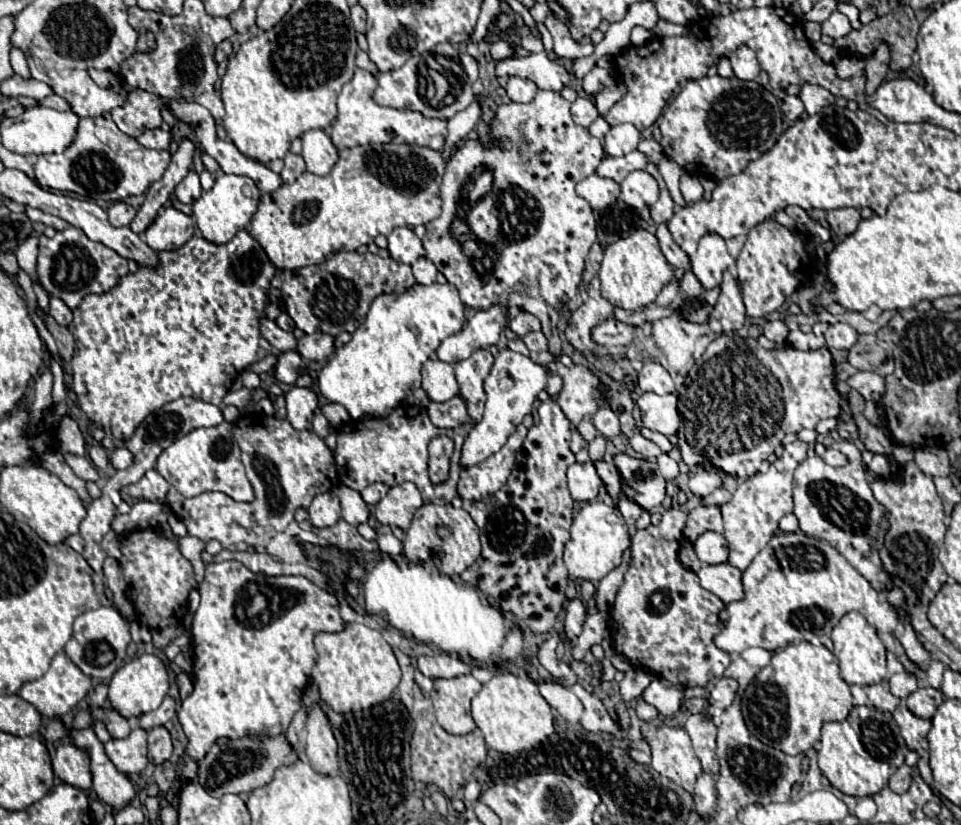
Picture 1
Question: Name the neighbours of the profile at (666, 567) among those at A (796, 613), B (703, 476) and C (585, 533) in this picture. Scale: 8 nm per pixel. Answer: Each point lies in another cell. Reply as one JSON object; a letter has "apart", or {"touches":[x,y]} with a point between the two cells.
{"A":{"touches":[720,632]},"B":"apart","C":{"touches":[631,538]}}

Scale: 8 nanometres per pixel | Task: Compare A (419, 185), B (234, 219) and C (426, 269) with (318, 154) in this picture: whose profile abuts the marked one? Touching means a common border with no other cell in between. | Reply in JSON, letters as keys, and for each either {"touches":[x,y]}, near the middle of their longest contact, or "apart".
{"A":{"touches":[328,172]},"B":"apart","C":"apart"}

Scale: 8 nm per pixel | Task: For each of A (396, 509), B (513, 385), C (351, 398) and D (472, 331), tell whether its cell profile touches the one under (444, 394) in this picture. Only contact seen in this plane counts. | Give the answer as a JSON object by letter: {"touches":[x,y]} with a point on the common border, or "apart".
{"A":"apart","B":"apart","C":{"touches":[421,369]},"D":{"touches":[443,361]}}

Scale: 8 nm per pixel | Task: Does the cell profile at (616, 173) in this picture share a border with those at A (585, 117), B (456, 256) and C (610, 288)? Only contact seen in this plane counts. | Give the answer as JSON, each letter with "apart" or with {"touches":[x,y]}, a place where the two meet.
{"A":"apart","B":{"touches":[599,163]},"C":"apart"}

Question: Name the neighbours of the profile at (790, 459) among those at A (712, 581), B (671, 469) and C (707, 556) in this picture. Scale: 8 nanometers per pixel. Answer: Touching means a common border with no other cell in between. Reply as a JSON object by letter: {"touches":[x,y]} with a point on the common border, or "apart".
{"A":{"touches":[734,566]},"B":"apart","C":{"touches":[727,547]}}

